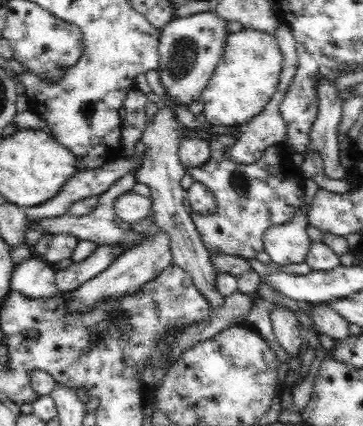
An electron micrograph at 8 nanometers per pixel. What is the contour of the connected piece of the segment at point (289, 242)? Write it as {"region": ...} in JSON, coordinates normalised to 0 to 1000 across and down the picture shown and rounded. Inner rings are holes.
{"region":[[[857,418],[835,423],[837,462],[804,514],[785,526],[747,528],[725,542],[722,589],[758,620],[818,620],[835,615],[851,582],[851,556],[840,547],[846,502],[871,448],[879,444]]]}

